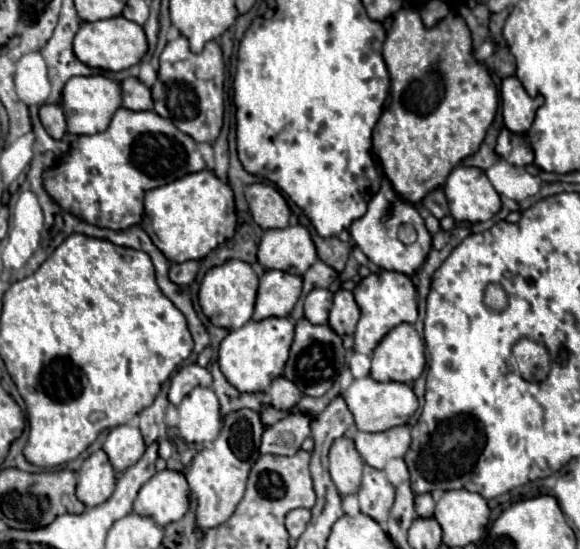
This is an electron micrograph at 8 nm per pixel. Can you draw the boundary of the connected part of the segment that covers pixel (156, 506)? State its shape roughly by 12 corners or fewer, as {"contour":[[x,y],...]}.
{"contour":[[156,472],[138,492],[134,512],[158,526],[190,508],[186,476]]}

